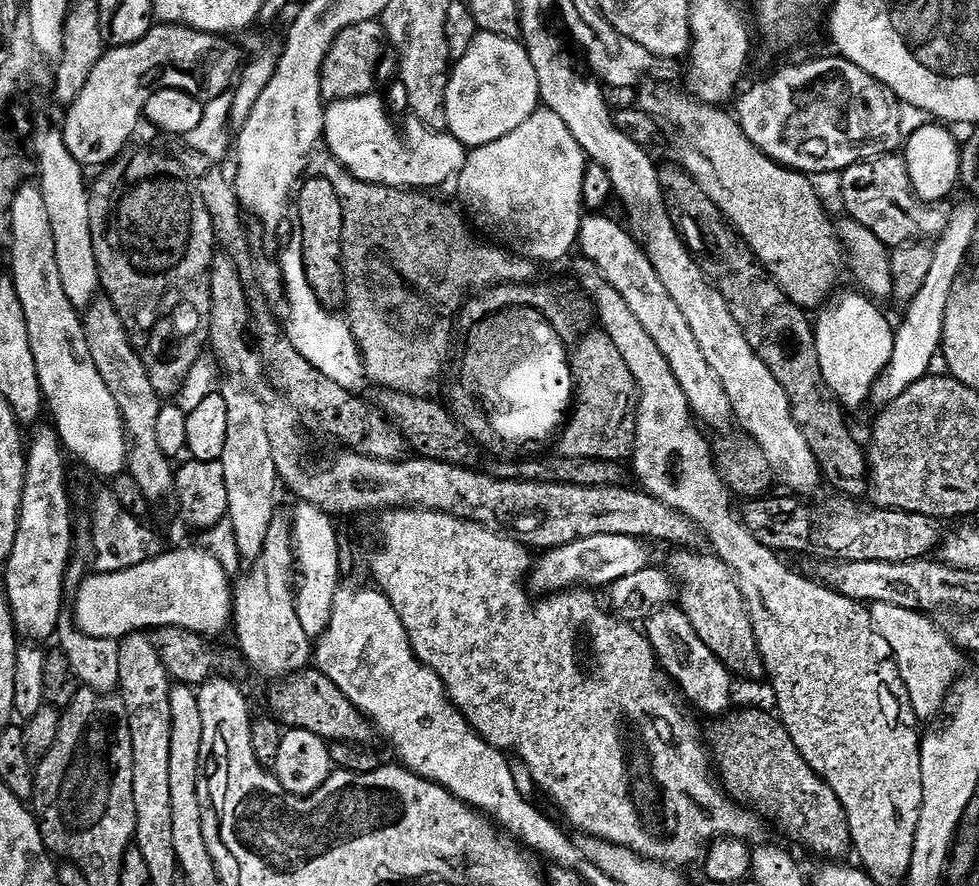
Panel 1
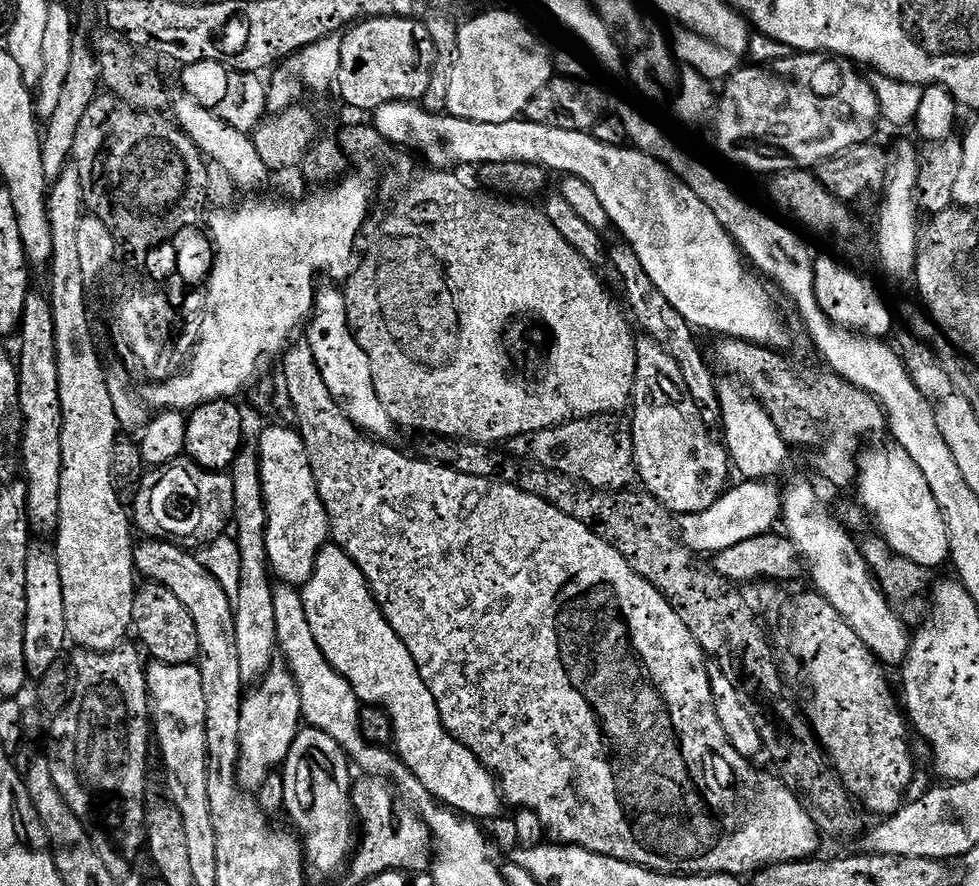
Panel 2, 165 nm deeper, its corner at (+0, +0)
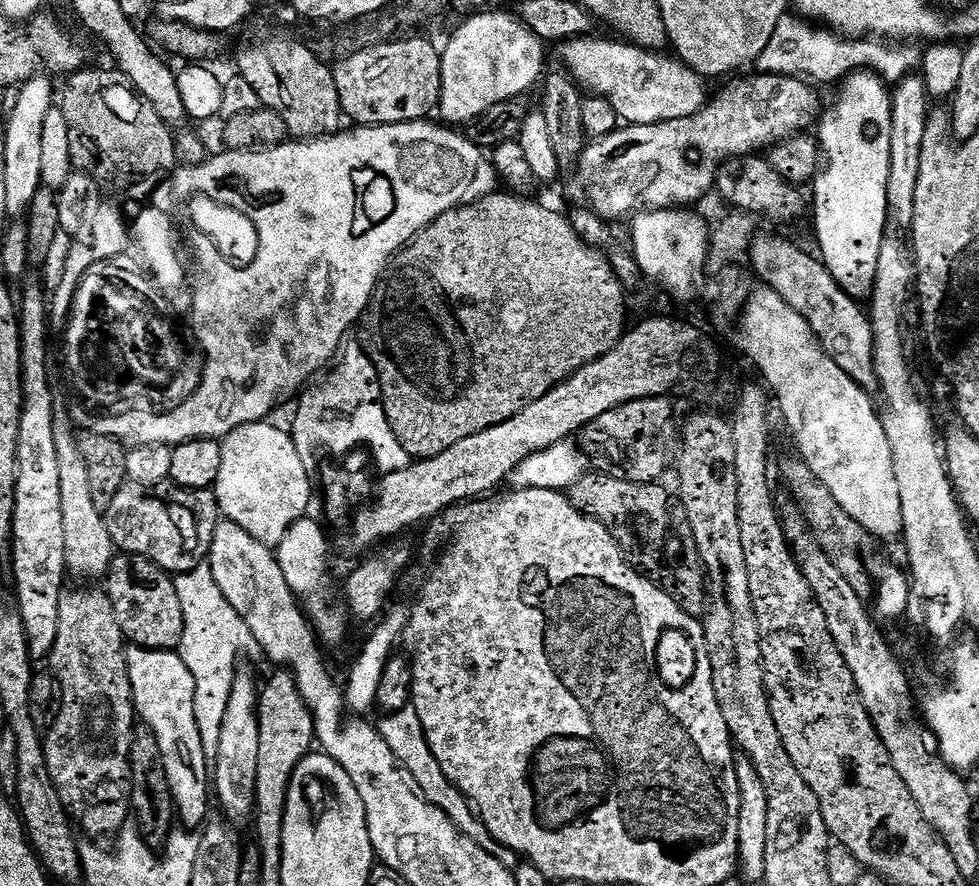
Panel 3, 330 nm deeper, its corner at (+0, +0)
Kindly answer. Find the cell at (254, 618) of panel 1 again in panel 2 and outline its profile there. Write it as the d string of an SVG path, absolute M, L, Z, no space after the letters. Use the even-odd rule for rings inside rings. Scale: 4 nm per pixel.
M272 666L263 679L243 697L240 706L240 760L237 762L236 782L245 793L256 794L268 780L272 768L279 769L294 746L294 738L300 733L302 704L296 679L287 667Z

